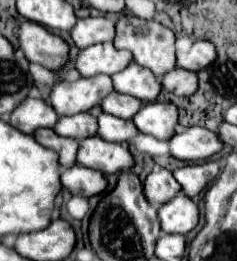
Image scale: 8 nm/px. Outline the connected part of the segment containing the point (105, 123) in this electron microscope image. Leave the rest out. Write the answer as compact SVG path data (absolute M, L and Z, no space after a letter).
M100 114L98 118L98 134L108 140L108 142L128 142L132 140L134 136L138 136L138 128L134 126L132 120L122 120L122 118L116 118L116 116L110 116L110 114Z

